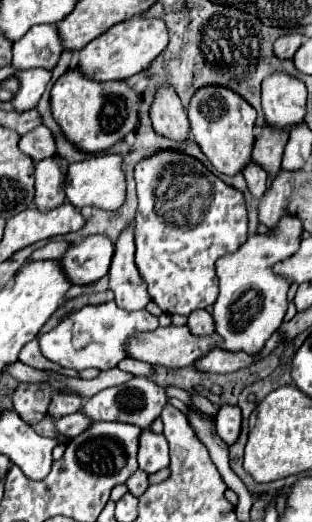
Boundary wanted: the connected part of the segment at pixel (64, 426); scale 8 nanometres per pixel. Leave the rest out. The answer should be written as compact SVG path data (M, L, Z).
M47 413L47 419L55 425L55 429L61 435L67 435L67 439L73 439L75 435L79 435L79 431L83 431L83 427L87 427L87 423L89 423L89 419L79 413L71 413L71 415L63 415L63 417L53 417Z

